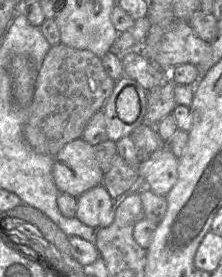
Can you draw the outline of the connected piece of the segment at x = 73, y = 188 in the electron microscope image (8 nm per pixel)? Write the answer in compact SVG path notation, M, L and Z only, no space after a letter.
M82 138L67 143L54 157L53 177L60 193L78 198L90 189L102 185L104 174L95 157L94 146Z

